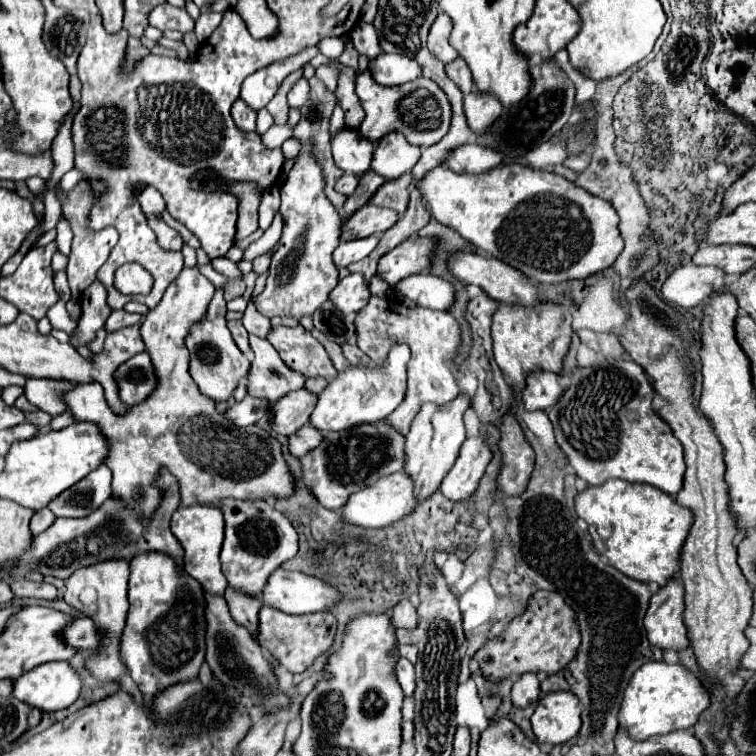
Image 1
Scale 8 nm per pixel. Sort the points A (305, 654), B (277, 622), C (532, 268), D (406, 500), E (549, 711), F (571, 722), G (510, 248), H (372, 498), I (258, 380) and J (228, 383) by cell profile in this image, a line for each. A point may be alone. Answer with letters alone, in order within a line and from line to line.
A B
C G
D H
E F
I
J

